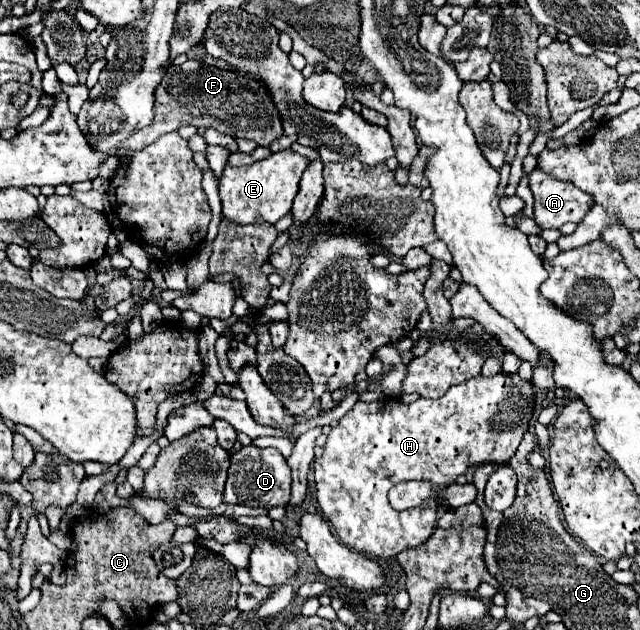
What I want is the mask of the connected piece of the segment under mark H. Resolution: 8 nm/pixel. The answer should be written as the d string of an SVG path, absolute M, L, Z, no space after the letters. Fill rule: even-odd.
M504 372L490 378L476 376L462 384L454 384L442 398L436 400L418 398L412 404L402 404L398 398L380 398L376 402L358 402L340 420L340 424L332 428L324 454L314 460L318 506L334 526L338 538L356 552L372 554L376 558L394 558L406 548L420 546L436 526L436 490L452 486L456 478L466 474L466 470L472 466L508 462L514 456L518 442L522 442L524 432L528 430L534 406L536 396L532 382L522 380L518 374ZM504 398L516 398L520 406L500 406ZM406 480L432 482L434 494L418 508L396 512L388 504L388 490Z

